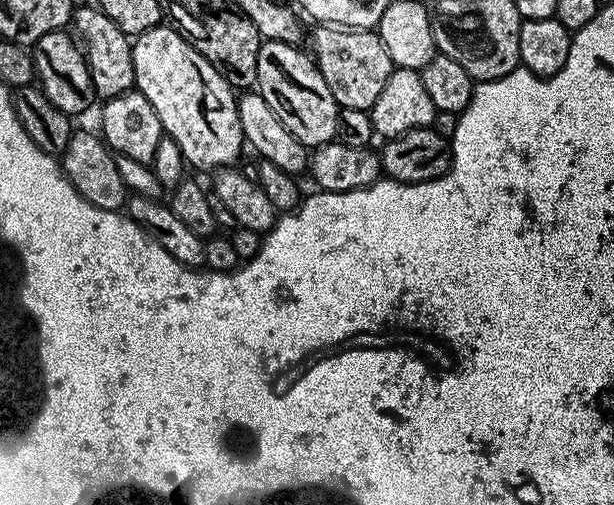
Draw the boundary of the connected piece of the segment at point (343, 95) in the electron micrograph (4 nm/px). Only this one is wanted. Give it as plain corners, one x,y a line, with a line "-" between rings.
320,24
315,28
317,30
310,34
311,53
322,72
322,80
326,80
326,88
330,88
330,96
334,96
341,110
371,111
394,69
390,52
386,52
386,44
382,44
379,33
375,29
354,30
331,24

